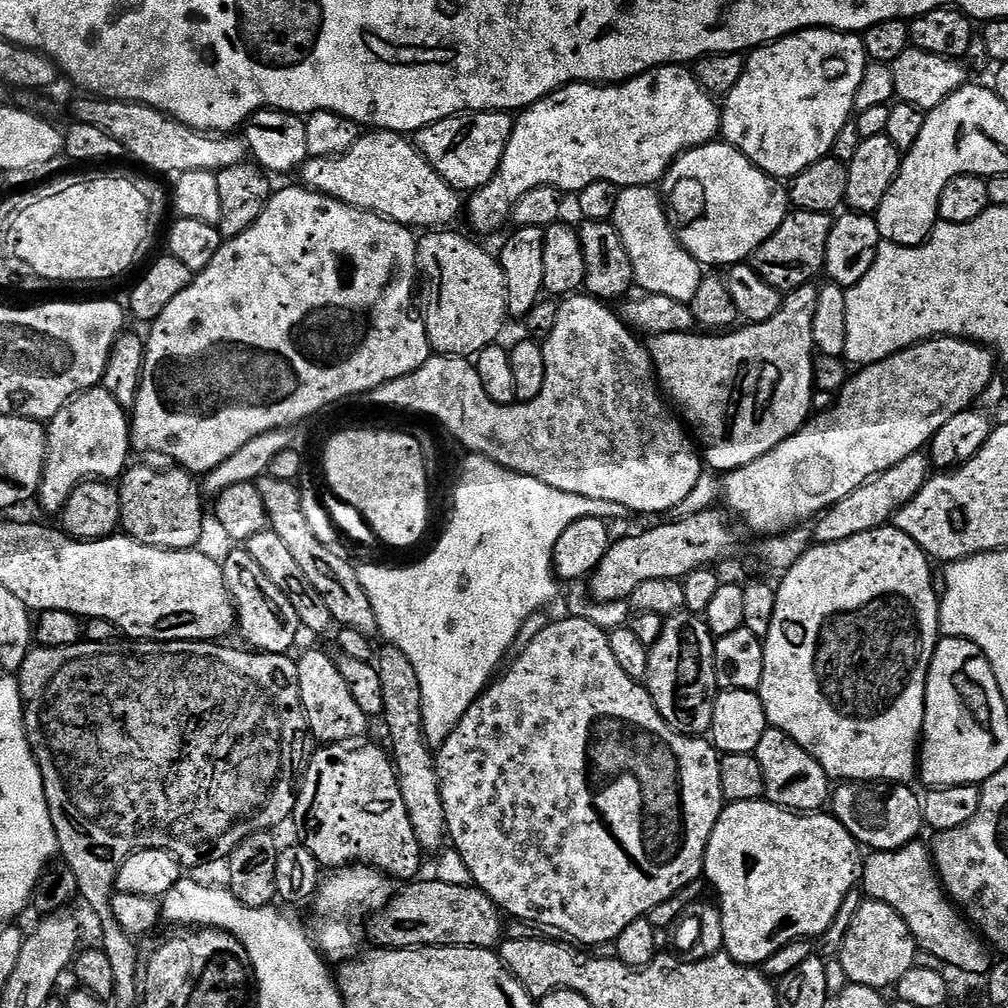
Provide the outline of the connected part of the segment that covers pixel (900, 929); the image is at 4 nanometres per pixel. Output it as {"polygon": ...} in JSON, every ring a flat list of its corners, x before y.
{"polygon":[[871,898,865,901,865,904,857,906,856,913,844,932,838,959,850,984,861,984,877,990,892,990,909,970,917,967,918,945,906,922,902,922,898,910]]}

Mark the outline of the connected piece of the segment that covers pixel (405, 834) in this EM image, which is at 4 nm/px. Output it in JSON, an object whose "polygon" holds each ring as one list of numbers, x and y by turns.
{"polygon":[[365,742,329,744,317,747,308,769,303,769,302,780,296,797,296,812,304,816,303,847,314,854,321,866,335,870,357,862,379,868,385,876,396,882,412,882,421,875,420,856,422,849,410,826,410,814,406,802,402,802,402,790,396,777,396,766,387,751,376,744]]}

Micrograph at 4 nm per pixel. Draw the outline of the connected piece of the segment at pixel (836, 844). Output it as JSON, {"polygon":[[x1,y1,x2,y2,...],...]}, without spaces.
{"polygon":[[767,798,725,803,704,851,704,876,720,895,718,907,724,935,723,951,740,964,762,966,770,954,795,940,817,938,836,920,844,899,862,876,861,845,831,814,789,812]]}

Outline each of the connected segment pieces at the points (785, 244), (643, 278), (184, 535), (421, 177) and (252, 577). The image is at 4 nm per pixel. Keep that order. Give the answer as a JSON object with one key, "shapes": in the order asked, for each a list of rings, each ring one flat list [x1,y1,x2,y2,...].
{"shapes":[[[789,211,782,226,778,226,778,230,774,230,774,234,766,238,762,246,752,251,750,263,753,270,771,288,777,288,782,294,792,292,803,284,813,283,817,279,815,276,825,271,826,244,833,221,833,217,826,212]],[[651,187,621,188,617,194,617,205,611,216,622,242,626,246,626,254,630,254,630,262,634,270,634,284,641,293,662,298,674,298,678,302,691,305,694,294,698,294,698,286,706,275,705,269,687,250,680,245,680,240,672,231,668,222,668,214,664,210,664,201,659,191]],[[148,464,129,467,118,484,120,528,146,546,172,548,175,552,195,549,204,536,205,500,196,480,193,473,179,466,168,466,165,472]],[[372,130,361,135,360,141,344,156,317,156,309,158,299,169,303,187,320,192,324,196,333,196,343,204,360,208,364,212,373,212,392,220,395,224,411,226,419,230,440,230,452,226,456,215,461,215,462,200,456,189,451,188,426,162,426,158,417,150,411,139,405,138,399,132]],[[242,550,223,557,222,567,228,593,236,605,238,633,245,640,243,643,257,652,279,656,291,653,291,648,296,644,296,635,301,635,302,629,298,614,294,614,294,606,290,606,290,598,286,598,286,594,282,594,282,590,278,590,278,586,274,586,266,574,262,574,262,566,258,566,258,562,254,562,254,558]]]}

